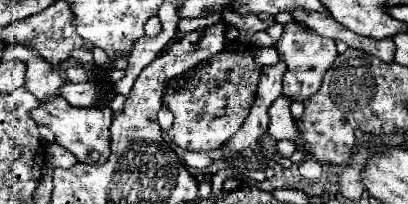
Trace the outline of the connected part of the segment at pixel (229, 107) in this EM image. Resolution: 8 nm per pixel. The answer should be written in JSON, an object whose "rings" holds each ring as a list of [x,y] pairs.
{"rings":[[[244,43],[242,51],[224,47],[222,53],[212,55],[206,65],[198,71],[186,71],[170,81],[170,85],[182,85],[164,91],[162,103],[174,115],[174,125],[170,127],[170,139],[186,151],[216,151],[230,141],[230,137],[242,127],[256,99],[258,79],[262,77],[262,67],[254,61],[254,47]]]}

